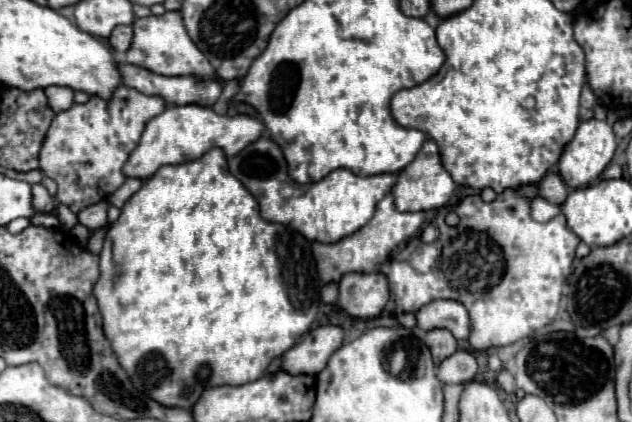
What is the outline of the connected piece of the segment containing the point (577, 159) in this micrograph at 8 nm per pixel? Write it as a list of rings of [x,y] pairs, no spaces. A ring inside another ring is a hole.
[[[586,120],[578,124],[578,130],[574,134],[574,140],[566,146],[558,166],[560,166],[560,176],[564,178],[564,182],[570,188],[584,188],[590,182],[594,182],[598,178],[598,174],[608,166],[608,162],[612,160],[616,152],[616,136],[612,132],[612,126],[608,122],[602,120]]]

